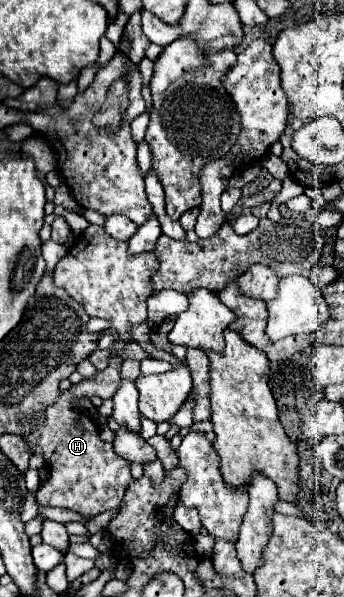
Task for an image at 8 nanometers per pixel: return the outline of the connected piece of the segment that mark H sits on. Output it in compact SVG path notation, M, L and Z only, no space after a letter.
M118 354L110 356L108 368L96 372L94 378L84 378L80 384L72 384L68 390L60 392L60 398L46 410L44 424L36 432L22 436L30 452L44 458L50 472L48 482L44 482L36 492L38 504L68 508L84 516L96 516L122 502L124 492L132 480L130 464L114 452L112 442L102 442L94 420L82 414L74 404L74 400L82 398L104 396L104 394L112 396L120 386L118 384L120 366L122 366L122 356Z

